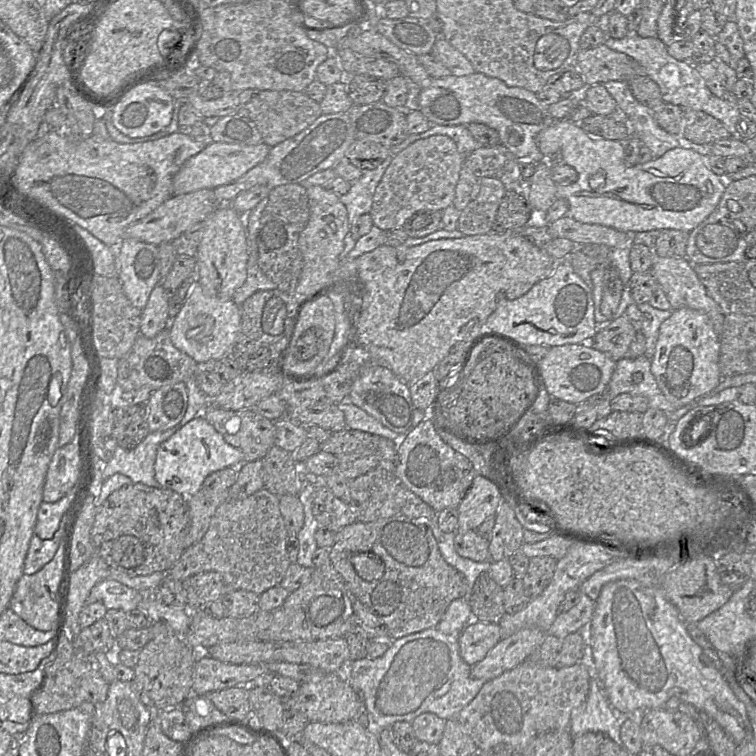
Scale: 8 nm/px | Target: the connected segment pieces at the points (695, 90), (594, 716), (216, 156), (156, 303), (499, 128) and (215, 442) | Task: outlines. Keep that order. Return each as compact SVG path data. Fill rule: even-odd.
M629 33L624 38L614 39L607 37L604 44L612 50L627 54L636 60L660 88L662 99L665 102L678 105L682 109L703 111L721 121L727 129L733 129L740 118L736 99L719 98L706 86L705 80L700 76L690 61L680 61L669 55L667 45L658 37L640 37L636 33Z
M591 678L587 699L571 714L569 732L572 737L587 732L600 732L618 745L623 746L620 738L622 724L623 722L618 721L614 716L612 706L599 680Z
M210 142L199 153L188 158L172 178L172 195L184 194L203 188L214 189L243 176L263 161L270 151L264 142L242 145L226 142Z
M156 285L141 313L140 334L146 338L155 337L165 329L168 318L166 292L162 285Z
M475 71L465 76L432 78L427 86L421 87L418 96L418 108L432 125L485 124L498 132L500 143L509 149L519 162L534 164L546 160L536 145L537 134L556 121L547 107L539 101L535 93L508 86L498 78Z
M197 416L159 446L155 460L155 478L161 487L188 497L201 490L204 480L212 472L239 467L243 463L243 453L227 443L203 416Z

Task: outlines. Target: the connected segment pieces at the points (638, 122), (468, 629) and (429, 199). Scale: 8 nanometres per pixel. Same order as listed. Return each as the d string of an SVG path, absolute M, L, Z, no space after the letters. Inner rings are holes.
M608 81L602 84L617 103L616 115L629 130L629 137L638 138L647 146L653 158L679 147L679 135L673 135L661 128L651 110L641 104L632 94L625 81Z
M472 620L459 635L459 654L465 663L473 666L483 660L500 639L499 624Z
M433 135L420 139L394 155L373 196L369 213L373 225L384 231L402 228L406 220L417 211L443 211L446 207L452 205L460 170L464 165L464 157L465 155L458 151L455 142L446 135Z

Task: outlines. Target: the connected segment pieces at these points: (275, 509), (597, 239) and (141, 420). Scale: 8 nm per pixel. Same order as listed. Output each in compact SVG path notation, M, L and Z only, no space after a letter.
M263 488L254 494L240 499L227 499L218 506L203 538L186 548L178 561L166 572L167 579L184 581L202 573L215 571L221 573L233 590L246 590L258 595L279 586L291 564L288 554L288 529L279 507L279 497Z
M564 216L548 224L553 238L566 238L577 245L604 244L610 249L633 245L632 234L599 224L587 224Z
M146 404L114 406L113 435L119 447L134 449L149 433Z

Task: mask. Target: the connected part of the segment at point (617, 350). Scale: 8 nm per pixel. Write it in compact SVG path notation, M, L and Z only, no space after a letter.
M621 316L609 324L598 326L596 334L588 344L617 362L626 357L636 332L627 318Z

